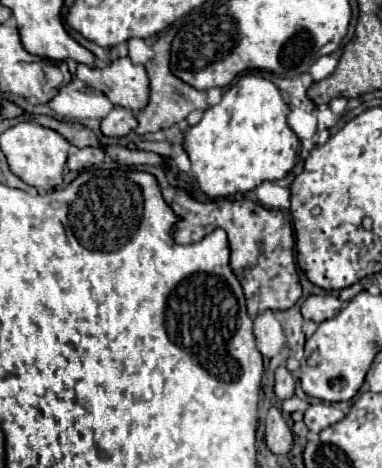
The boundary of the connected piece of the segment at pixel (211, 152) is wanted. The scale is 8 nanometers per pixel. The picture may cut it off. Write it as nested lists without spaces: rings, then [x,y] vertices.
[[[259,73],[241,75],[239,81],[223,93],[223,99],[217,105],[209,107],[203,113],[201,121],[189,127],[185,135],[183,149],[189,155],[191,173],[197,179],[201,191],[209,197],[229,197],[235,193],[247,193],[263,181],[277,181],[285,177],[293,169],[299,149],[299,139],[287,125],[287,115],[289,107],[274,83]]]

